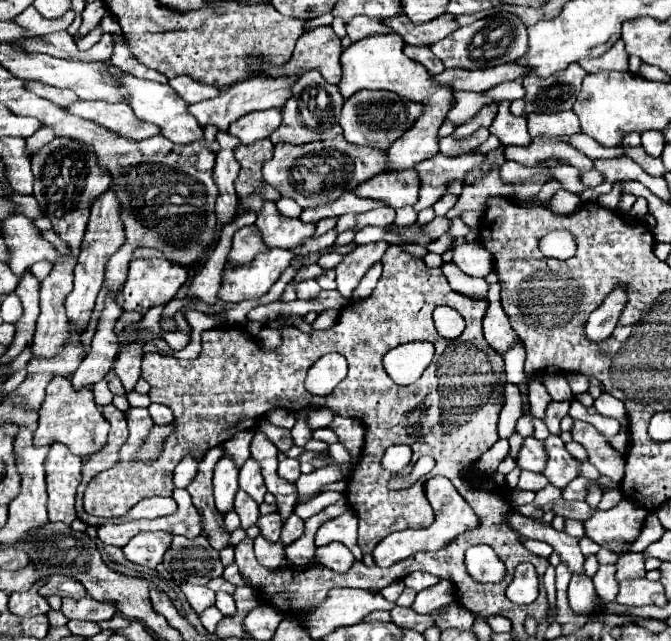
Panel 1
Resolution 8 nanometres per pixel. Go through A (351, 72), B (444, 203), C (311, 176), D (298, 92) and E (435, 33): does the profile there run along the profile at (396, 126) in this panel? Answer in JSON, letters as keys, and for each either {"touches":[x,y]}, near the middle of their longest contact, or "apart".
{"A":{"touches":[399,95]},"B":"apart","C":{"touches":[362,145]},"D":{"touches":[339,117]},"E":"apart"}

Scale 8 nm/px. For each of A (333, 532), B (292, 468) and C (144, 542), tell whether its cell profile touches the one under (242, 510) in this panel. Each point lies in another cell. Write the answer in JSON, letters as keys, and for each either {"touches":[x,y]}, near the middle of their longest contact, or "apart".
{"A":"apart","B":"apart","C":"apart"}

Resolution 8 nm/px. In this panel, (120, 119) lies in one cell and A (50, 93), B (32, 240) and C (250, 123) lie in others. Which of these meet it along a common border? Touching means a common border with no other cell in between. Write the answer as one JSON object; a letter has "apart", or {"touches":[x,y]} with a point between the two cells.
{"A":{"touches":[72,102]},"B":"apart","C":"apart"}

